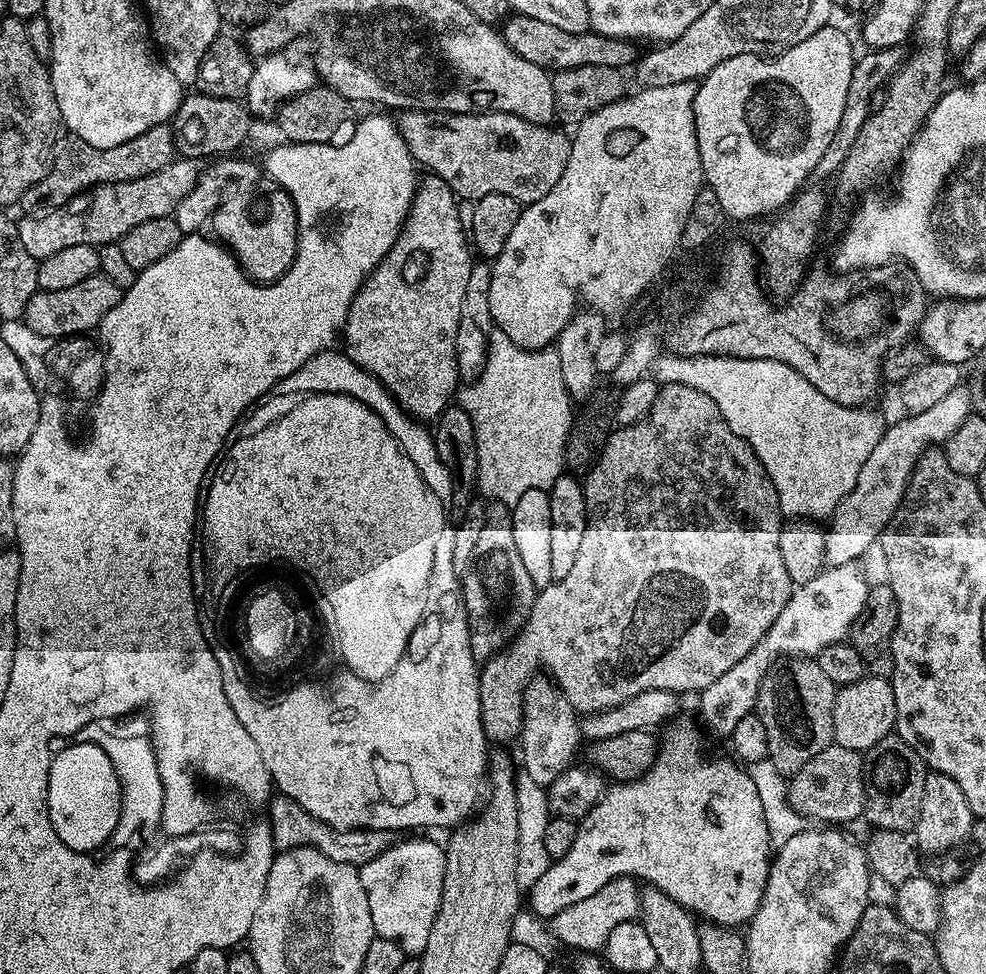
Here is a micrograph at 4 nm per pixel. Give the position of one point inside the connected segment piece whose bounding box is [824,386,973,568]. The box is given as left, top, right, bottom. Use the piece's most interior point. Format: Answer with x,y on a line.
858,521

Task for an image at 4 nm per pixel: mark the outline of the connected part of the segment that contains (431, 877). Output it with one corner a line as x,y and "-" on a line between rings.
404,840
388,845
386,851
378,854
370,862
359,865
362,890
366,890
366,898
370,902
370,918
374,918
374,930
379,939
392,939
406,954
419,954
426,946
426,938
430,938
430,926
434,926
434,918
442,902
442,882
446,870
444,848
432,840

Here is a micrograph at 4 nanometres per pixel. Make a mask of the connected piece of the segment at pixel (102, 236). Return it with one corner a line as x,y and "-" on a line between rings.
177,158
158,174
146,174
146,178
130,182
100,184
45,216
24,216
19,221
22,246
39,262
50,258
50,254
58,254
58,250
66,250
66,246
115,244
134,226
150,222
150,218
172,216
178,202
195,186
201,171
195,159

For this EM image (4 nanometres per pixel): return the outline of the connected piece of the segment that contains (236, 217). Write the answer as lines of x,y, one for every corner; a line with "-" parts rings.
282,190
276,191
270,202
257,202
253,212
225,203
217,209
210,221
213,235
236,257
237,264
255,283
275,283
292,265
296,257
299,228
297,212
292,197

